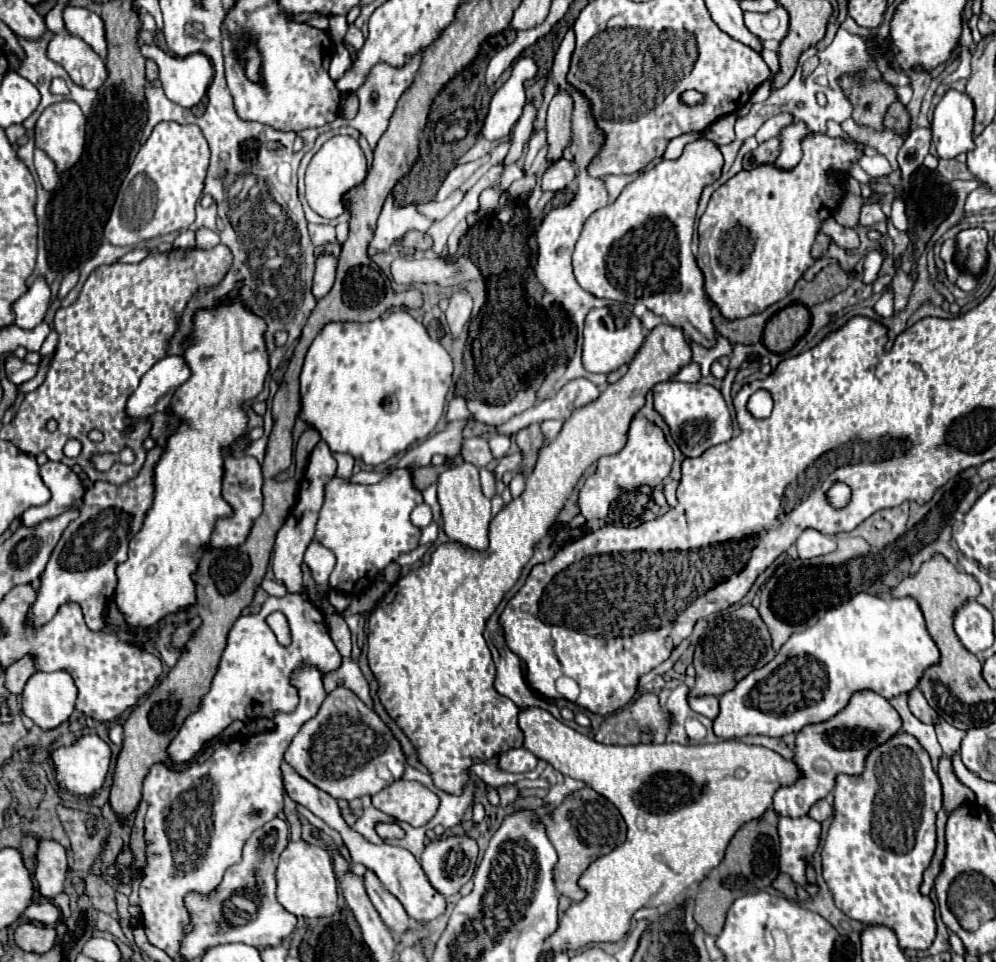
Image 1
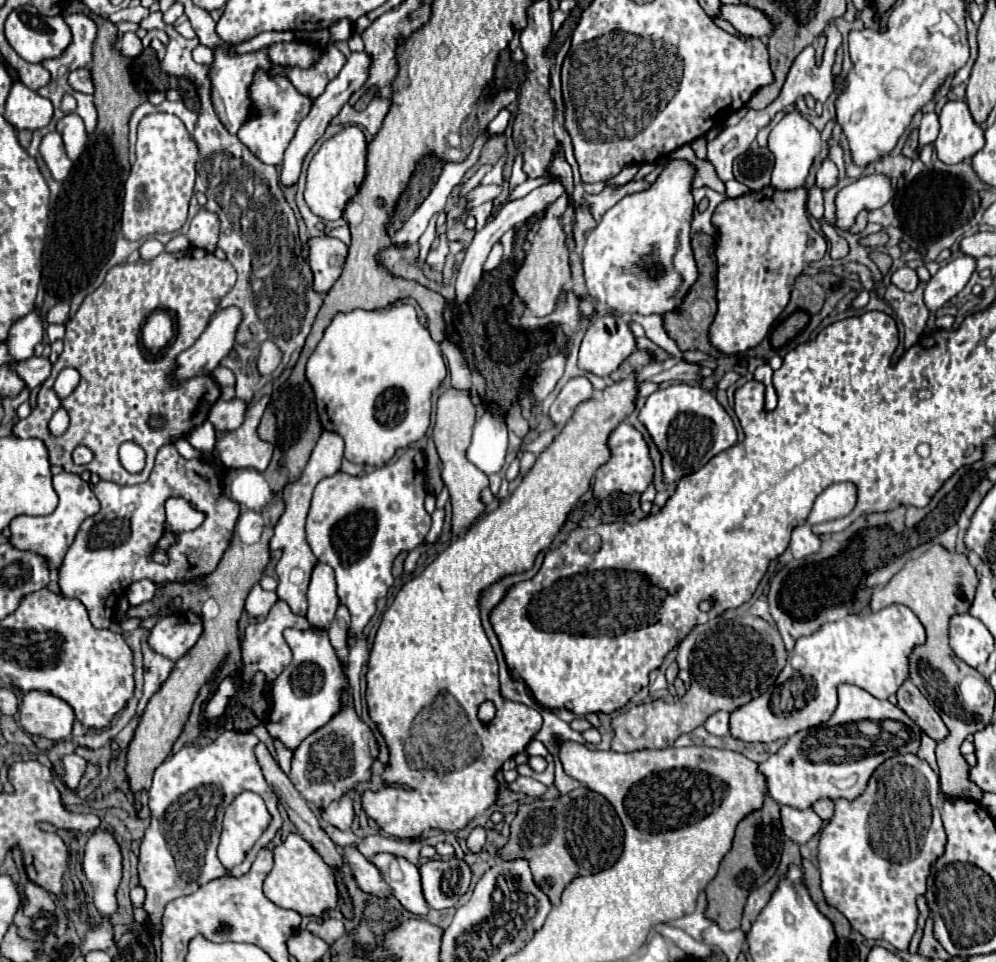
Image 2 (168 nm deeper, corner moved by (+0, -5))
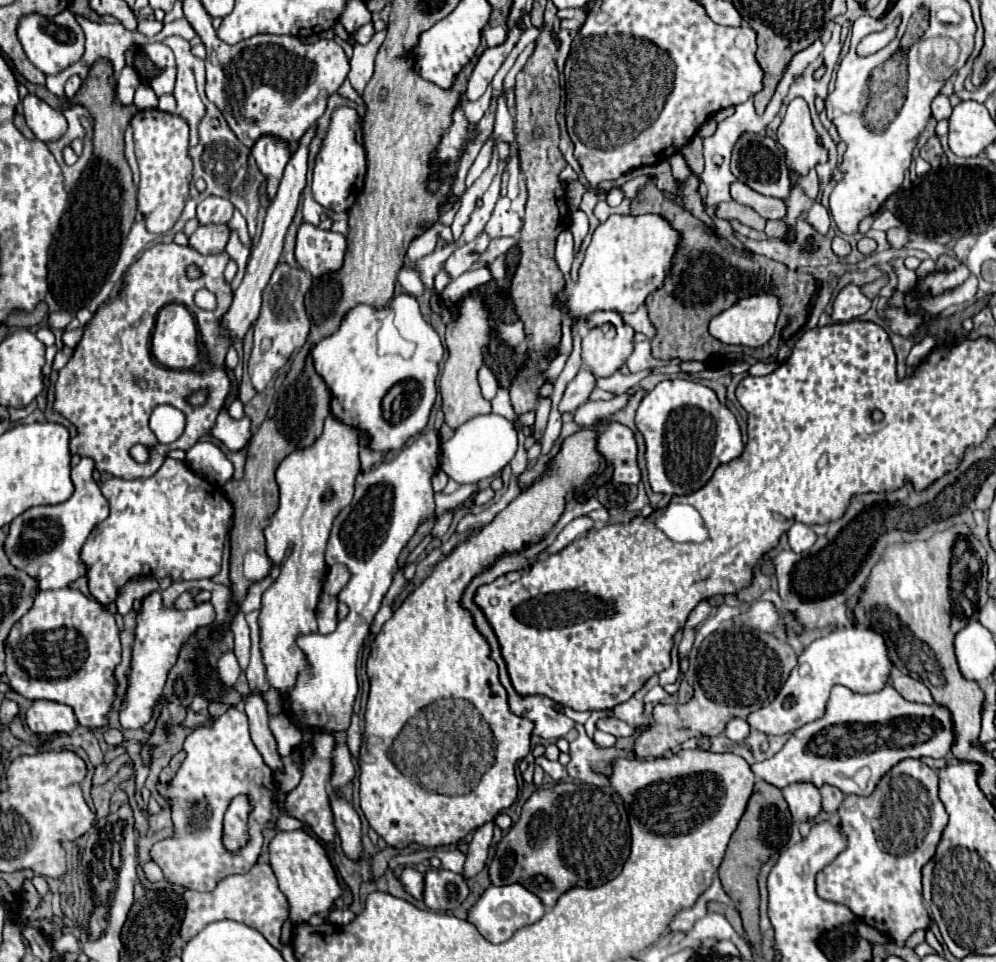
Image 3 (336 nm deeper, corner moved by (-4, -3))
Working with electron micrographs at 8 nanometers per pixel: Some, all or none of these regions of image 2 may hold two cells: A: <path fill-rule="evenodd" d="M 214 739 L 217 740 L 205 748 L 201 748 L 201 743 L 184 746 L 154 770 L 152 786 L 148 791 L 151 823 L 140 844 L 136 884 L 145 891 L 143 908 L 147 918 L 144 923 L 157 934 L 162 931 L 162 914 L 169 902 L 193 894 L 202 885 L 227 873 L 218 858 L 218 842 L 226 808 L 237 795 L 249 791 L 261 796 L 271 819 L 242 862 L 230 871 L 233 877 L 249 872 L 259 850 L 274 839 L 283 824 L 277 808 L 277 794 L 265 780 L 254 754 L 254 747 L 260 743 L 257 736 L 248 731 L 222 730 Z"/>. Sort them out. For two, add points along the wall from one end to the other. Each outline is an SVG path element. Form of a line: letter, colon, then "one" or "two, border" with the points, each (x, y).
A: one

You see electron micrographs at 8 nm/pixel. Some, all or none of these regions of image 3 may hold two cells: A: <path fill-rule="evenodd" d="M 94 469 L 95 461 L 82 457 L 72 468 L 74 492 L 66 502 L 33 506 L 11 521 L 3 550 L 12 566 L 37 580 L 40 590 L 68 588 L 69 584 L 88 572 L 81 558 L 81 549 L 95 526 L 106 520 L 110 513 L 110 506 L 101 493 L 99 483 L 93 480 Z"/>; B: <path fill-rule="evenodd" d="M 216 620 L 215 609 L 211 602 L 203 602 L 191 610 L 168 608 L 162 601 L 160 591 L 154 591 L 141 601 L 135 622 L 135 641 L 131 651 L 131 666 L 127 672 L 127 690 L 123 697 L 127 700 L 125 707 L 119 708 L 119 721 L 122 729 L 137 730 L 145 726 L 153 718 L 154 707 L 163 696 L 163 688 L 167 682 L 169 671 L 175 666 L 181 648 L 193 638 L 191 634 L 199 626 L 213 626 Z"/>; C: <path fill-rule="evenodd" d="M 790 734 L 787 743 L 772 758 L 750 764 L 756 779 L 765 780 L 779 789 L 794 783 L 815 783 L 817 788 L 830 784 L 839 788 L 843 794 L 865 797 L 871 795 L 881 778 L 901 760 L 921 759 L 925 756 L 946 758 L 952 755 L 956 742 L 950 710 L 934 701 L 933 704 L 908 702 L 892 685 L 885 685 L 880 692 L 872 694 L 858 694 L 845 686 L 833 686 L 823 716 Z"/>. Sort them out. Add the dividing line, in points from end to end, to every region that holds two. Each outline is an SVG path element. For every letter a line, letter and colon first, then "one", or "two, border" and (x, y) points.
A: one
B: one
C: one

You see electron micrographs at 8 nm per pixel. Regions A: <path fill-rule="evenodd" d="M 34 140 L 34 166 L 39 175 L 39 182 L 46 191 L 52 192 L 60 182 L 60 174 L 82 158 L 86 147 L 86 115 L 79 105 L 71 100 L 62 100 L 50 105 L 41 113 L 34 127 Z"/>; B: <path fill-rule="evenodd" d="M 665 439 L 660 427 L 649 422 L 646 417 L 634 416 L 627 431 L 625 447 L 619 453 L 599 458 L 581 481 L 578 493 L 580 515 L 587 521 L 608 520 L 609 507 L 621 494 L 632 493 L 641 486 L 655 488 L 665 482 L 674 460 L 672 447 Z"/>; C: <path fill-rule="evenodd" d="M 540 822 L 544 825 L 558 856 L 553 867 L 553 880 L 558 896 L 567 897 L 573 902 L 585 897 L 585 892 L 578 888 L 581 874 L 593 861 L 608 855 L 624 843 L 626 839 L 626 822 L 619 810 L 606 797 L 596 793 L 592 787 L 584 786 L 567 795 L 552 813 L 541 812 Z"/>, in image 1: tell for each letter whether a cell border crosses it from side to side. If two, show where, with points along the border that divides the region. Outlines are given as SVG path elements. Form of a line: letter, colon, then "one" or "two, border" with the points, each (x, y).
A: two, border (36, 148), (40, 148), (52, 160), (60, 173)
B: one
C: one

